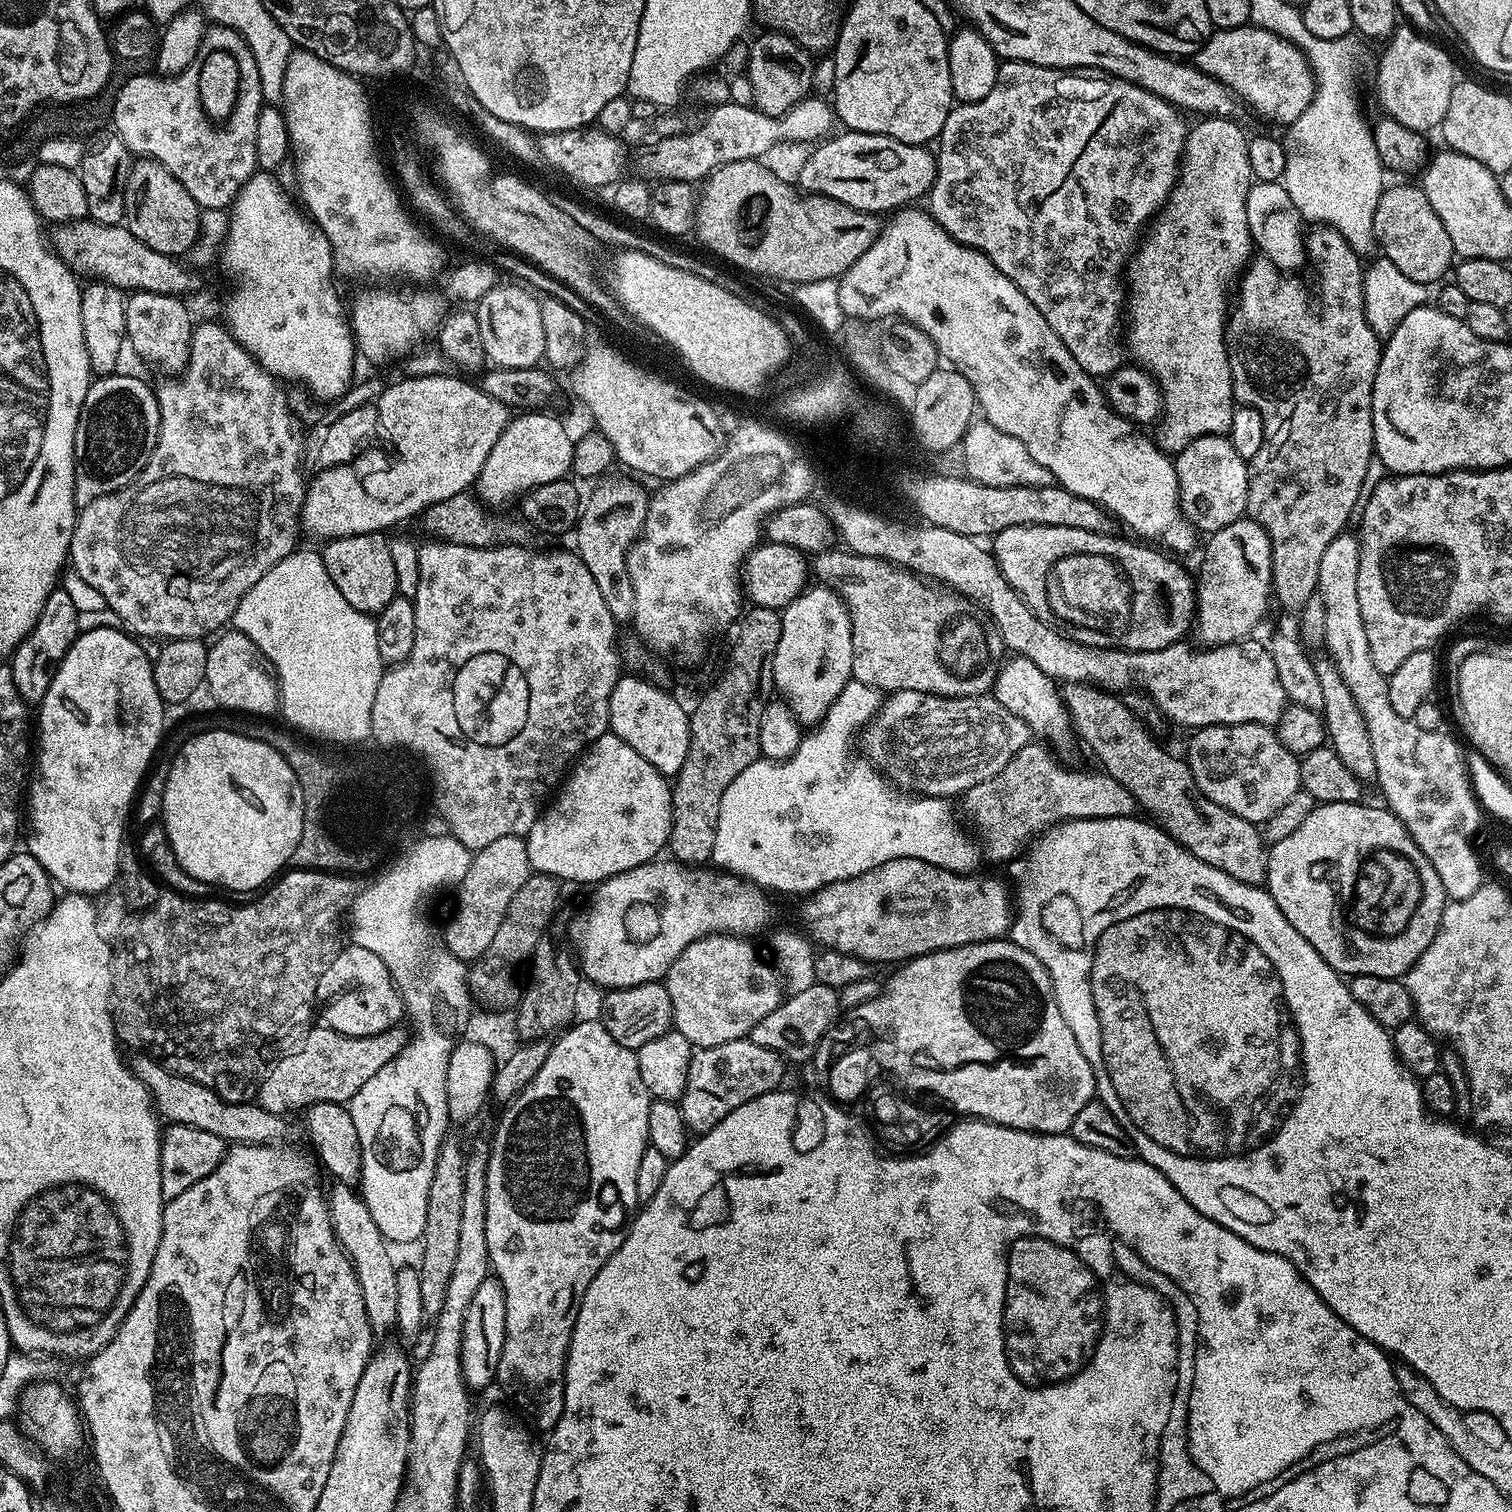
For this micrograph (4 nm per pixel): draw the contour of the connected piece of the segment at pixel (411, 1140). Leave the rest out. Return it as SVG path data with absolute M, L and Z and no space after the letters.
M456 1004L454 1011L442 1016L428 1010L416 1024L416 1036L414 1032L407 1046L346 1105L350 1118L354 1118L354 1130L358 1130L362 1154L358 1191L370 1210L370 1218L393 1245L419 1241L424 1235L430 1178L434 1178L438 1150L450 1127L446 1086L454 1040L440 1028L449 1025L459 1029L469 1015L470 1008L464 1004Z

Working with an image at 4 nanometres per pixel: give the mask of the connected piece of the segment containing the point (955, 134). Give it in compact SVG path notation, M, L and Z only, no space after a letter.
M1006 60L997 67L994 90L990 90L990 94L978 102L957 103L953 106L940 131L940 149L935 149L934 152L936 181L926 197L927 211L932 213L942 230L946 230L952 239L988 256L990 262L1002 270L1002 274L1006 274L1006 278L1010 278L1010 282L1014 282L1014 286L1018 286L1018 290L1022 290L1022 294L1026 294L1034 306L1038 306L1038 314L1050 322L1050 330L1062 338L1066 350L1074 354L1074 362L1078 362L1078 366L1082 366L1082 370L1089 372L1093 378L1106 378L1125 363L1126 348L1122 343L1121 324L1122 313L1126 308L1126 284L1122 273L1146 225L1163 208L1172 187L1176 185L1189 129L1189 125L1184 124L1184 119L1186 116L1181 109L1150 94L1142 86L1120 80L1116 76L1105 76L1092 70L1047 68L1021 60Z

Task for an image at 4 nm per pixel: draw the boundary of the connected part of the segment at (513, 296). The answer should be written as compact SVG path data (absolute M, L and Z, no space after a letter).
M500 282L479 300L474 311L482 333L482 346L488 355L487 363L497 368L535 368L545 359L546 335L542 328L540 300L532 297L524 288Z

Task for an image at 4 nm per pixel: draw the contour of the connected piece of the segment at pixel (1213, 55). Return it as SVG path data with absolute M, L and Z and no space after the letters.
M1245 26L1213 31L1199 52L1195 53L1194 63L1197 68L1231 88L1262 119L1284 126L1292 125L1302 115L1316 93L1316 78L1303 50L1265 28Z

